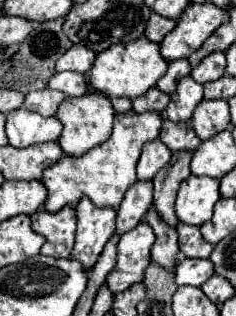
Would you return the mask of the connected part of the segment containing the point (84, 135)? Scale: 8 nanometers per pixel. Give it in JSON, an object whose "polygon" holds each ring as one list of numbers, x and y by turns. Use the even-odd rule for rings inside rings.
{"polygon":[[87,93,87,95,81,95,81,97,67,97,57,111,57,119,63,123,63,131,61,131,61,137,59,137,59,145,61,145,63,153,71,155,71,157,81,157,89,149,107,141,111,137,113,117,115,117,113,105,101,93]]}

